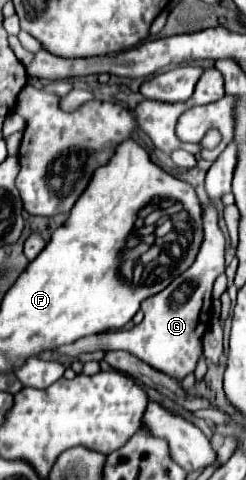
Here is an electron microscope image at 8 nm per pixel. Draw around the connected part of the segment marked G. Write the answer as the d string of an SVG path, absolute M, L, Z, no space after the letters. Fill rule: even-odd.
M212 206L204 208L204 242L202 248L194 260L194 264L180 274L168 288L164 288L160 294L150 296L142 302L144 320L130 330L116 330L106 334L94 334L78 338L72 344L54 348L56 354L72 356L76 358L82 352L94 352L94 350L126 350L148 366L154 366L156 370L174 376L176 380L184 380L188 374L194 372L198 358L202 356L202 336L210 324L210 308L212 308L212 284L214 280L224 274L224 248L226 238L218 226L218 214Z

